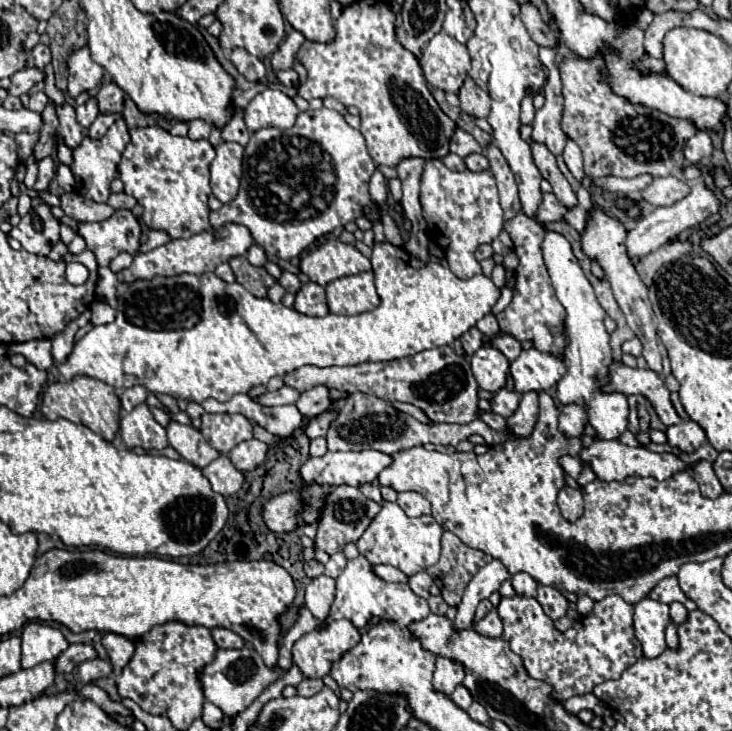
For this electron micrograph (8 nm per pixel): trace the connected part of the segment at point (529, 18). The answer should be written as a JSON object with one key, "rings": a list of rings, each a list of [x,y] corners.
{"rings":[[[532,3],[522,5],[522,15],[520,17],[522,17],[522,21],[524,21],[530,37],[538,45],[542,45],[542,47],[556,47],[558,45],[558,37],[554,35],[554,31],[550,29],[550,25],[542,21],[538,9]]]}

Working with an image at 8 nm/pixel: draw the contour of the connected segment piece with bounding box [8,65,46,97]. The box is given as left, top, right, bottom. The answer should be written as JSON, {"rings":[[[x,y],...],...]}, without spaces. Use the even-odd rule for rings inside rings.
{"rings":[[[30,65],[30,67],[24,67],[22,71],[18,71],[14,77],[12,77],[12,85],[8,89],[10,95],[22,95],[22,93],[28,93],[36,83],[44,81],[46,79],[46,73],[40,71],[38,67]]]}

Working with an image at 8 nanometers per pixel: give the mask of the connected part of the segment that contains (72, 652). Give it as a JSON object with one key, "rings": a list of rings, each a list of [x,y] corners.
{"rings":[[[70,645],[66,651],[62,651],[56,661],[54,661],[54,669],[56,673],[70,673],[72,669],[76,669],[82,661],[88,659],[96,659],[96,651],[90,645]]]}

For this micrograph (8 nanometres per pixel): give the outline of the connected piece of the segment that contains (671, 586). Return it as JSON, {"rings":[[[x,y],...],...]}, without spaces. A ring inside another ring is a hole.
{"rings":[[[666,577],[666,579],[662,579],[662,581],[650,591],[650,597],[656,599],[656,601],[660,601],[660,603],[666,603],[666,605],[670,605],[670,603],[674,603],[674,601],[684,603],[684,601],[688,599],[688,597],[684,595],[684,591],[680,589],[676,577]]]}

